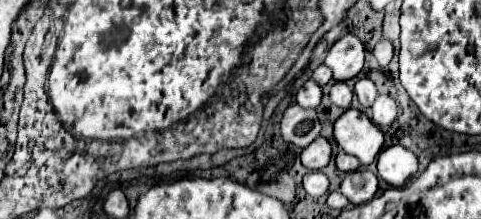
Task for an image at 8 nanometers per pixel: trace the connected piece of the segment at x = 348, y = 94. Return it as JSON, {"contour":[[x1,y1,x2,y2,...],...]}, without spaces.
{"contour":[[334,82,332,88,330,88,330,100,332,104,340,106,340,108,350,108,350,102,352,102,352,96,354,92,350,90,350,86,346,82]]}

